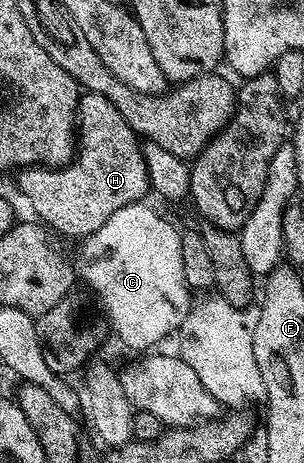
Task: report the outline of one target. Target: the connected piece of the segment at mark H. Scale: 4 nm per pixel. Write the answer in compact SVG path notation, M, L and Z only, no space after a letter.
M88 93L79 103L79 149L75 157L52 168L42 164L30 166L18 173L21 175L17 178L17 186L21 189L22 196L33 205L34 212L38 214L34 215L50 230L58 235L66 234L69 238L88 239L97 229L107 225L111 216L119 209L132 202L142 201L146 197L145 193L150 193L148 166L143 155L137 158L137 155L142 153L142 143L133 146L137 138L129 138L129 133L133 130L131 127L125 130L127 126L127 122L110 100L103 95Z

